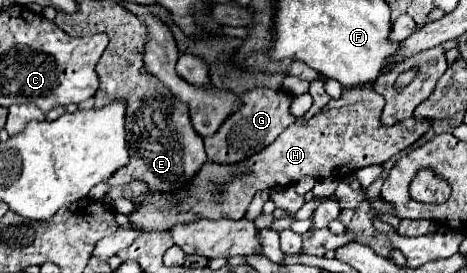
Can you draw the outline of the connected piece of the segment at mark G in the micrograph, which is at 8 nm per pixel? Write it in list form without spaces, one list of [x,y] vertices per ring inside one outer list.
[[[254,88],[246,94],[242,94],[240,98],[244,102],[242,108],[236,114],[232,114],[224,122],[224,126],[220,126],[220,130],[216,134],[212,134],[210,138],[204,140],[210,162],[216,162],[216,164],[242,162],[242,160],[254,156],[256,152],[260,152],[262,148],[266,148],[268,144],[272,144],[278,138],[278,134],[284,132],[284,128],[296,120],[288,110],[292,96],[284,90],[276,92],[270,88]]]

